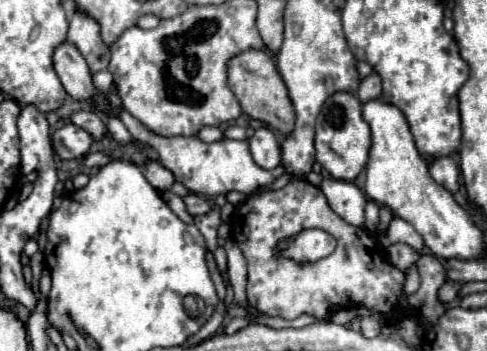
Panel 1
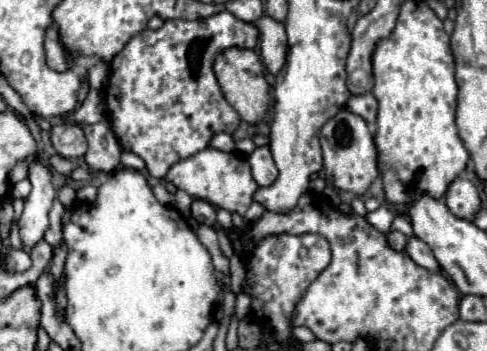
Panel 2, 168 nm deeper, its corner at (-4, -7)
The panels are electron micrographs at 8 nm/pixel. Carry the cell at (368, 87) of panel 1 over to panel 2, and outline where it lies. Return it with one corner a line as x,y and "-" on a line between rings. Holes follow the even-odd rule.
372,92
362,94
362,96
352,96
346,102
346,108
350,112
354,112
356,116
362,116
370,126
376,122
376,114
378,114
378,100
374,98

